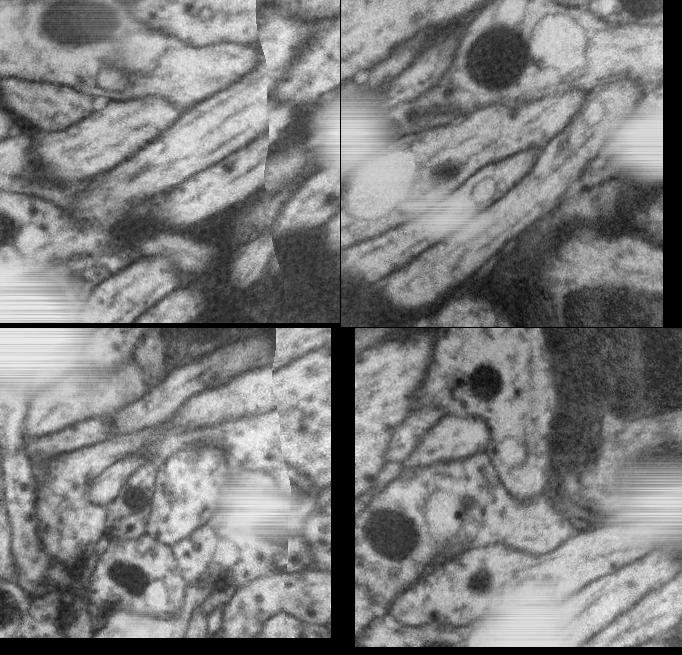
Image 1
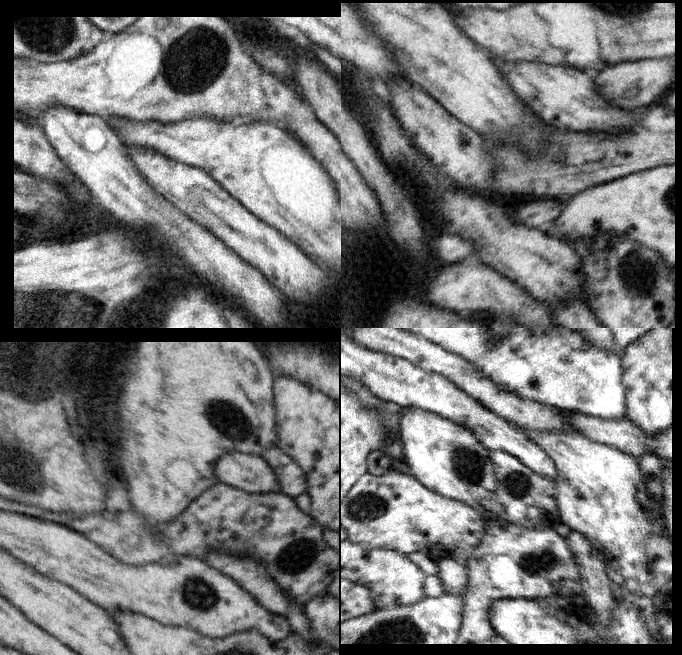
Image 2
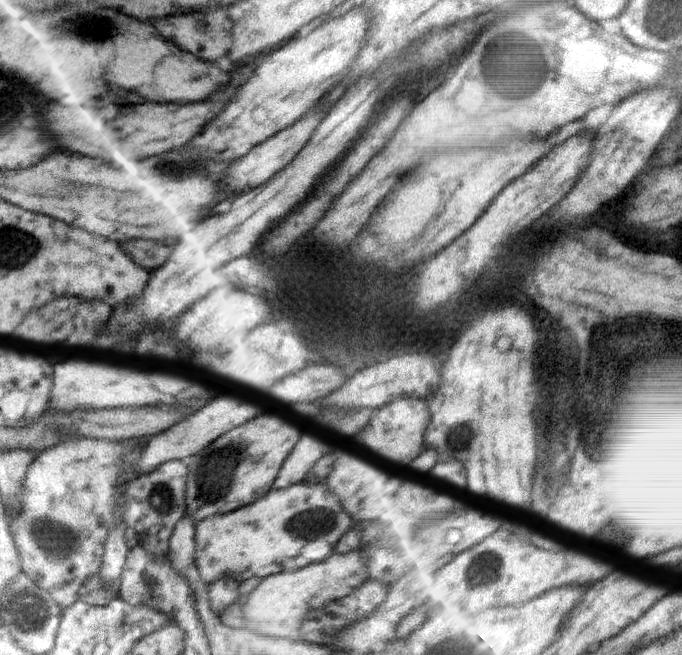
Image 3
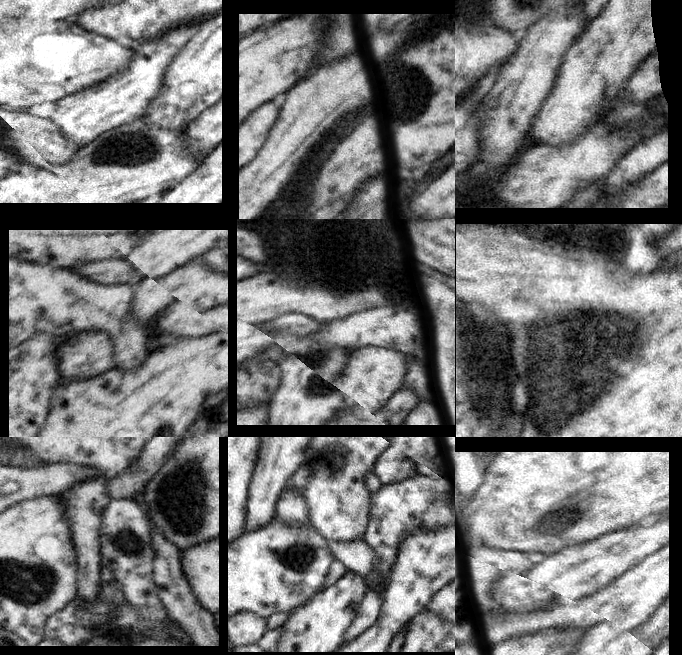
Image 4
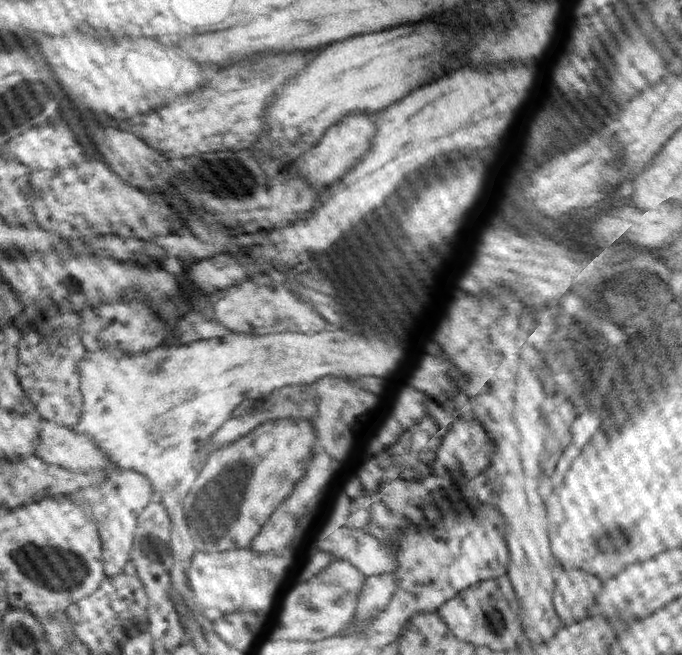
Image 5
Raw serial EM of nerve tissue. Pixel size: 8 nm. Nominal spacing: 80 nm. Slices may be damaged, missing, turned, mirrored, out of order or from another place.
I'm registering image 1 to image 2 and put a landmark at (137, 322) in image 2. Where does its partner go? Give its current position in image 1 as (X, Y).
(534, 315)

